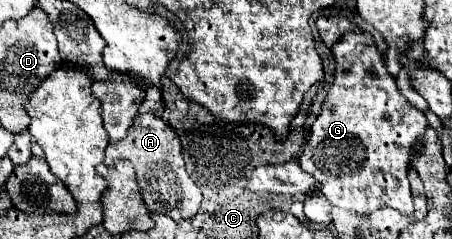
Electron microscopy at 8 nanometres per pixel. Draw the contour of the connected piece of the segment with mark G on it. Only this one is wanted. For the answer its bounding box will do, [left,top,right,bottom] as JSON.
[299,32,427,220]

